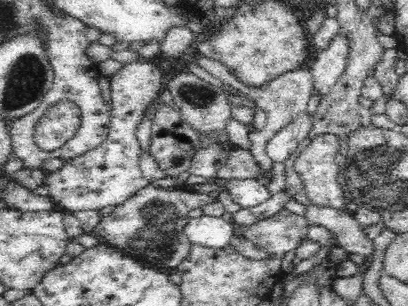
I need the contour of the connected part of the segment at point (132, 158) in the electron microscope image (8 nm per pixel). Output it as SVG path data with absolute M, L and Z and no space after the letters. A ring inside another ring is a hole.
M139 60L112 75L111 124L107 140L80 156L66 159L58 170L45 171L43 185L48 189L48 197L66 212L116 207L150 184L140 171L141 148L135 133L151 101L159 97L164 68L158 68L151 60Z

